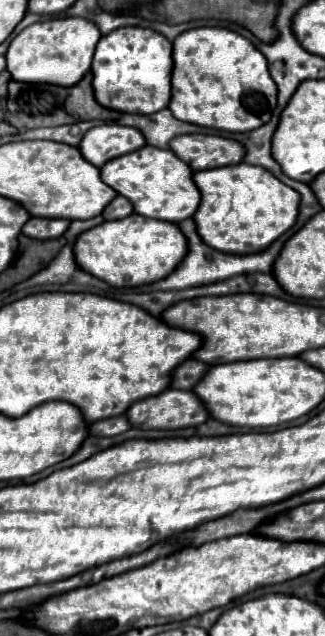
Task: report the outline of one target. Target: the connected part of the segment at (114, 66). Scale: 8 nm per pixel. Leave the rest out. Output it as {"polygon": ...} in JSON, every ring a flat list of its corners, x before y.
{"polygon":[[117,28,97,42,93,56,93,90,101,106,129,112,155,114,167,108,171,98,171,42,151,28]]}

